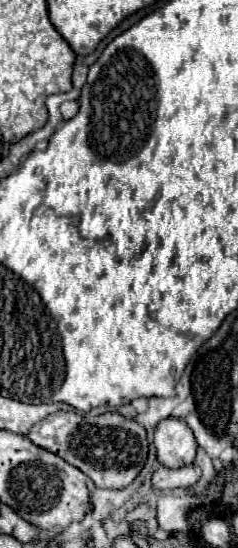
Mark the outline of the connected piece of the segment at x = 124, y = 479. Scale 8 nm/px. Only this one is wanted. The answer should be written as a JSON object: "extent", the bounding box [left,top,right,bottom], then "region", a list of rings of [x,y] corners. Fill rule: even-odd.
{"extent":[29,412,149,490],"region":[[[55,412],[45,420],[37,422],[29,440],[57,456],[71,466],[79,468],[93,480],[97,488],[121,490],[129,486],[147,462],[149,442],[147,432],[133,418],[121,416],[119,412],[105,412],[99,416],[79,416],[77,412]]]}

